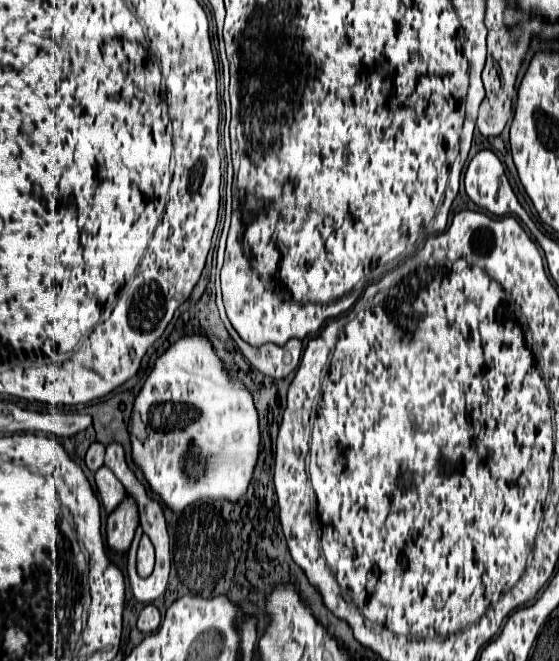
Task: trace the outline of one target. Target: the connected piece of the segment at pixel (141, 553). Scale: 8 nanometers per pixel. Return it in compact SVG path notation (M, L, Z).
M142 534L140 538L140 546L138 546L138 574L142 578L150 576L154 568L154 546L150 542L150 538L146 534Z

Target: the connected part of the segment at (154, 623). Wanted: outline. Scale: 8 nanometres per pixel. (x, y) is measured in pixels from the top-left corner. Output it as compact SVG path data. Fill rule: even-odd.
M148 604L138 618L138 628L142 632L154 632L160 626L160 610L154 604Z

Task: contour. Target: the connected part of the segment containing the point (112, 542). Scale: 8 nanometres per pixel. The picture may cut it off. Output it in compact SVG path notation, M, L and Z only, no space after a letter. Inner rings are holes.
M126 494L126 500L122 504L118 504L118 508L114 512L110 512L110 516L108 516L108 522L106 522L108 546L118 552L126 552L132 544L138 522L140 522L138 504L132 496Z

